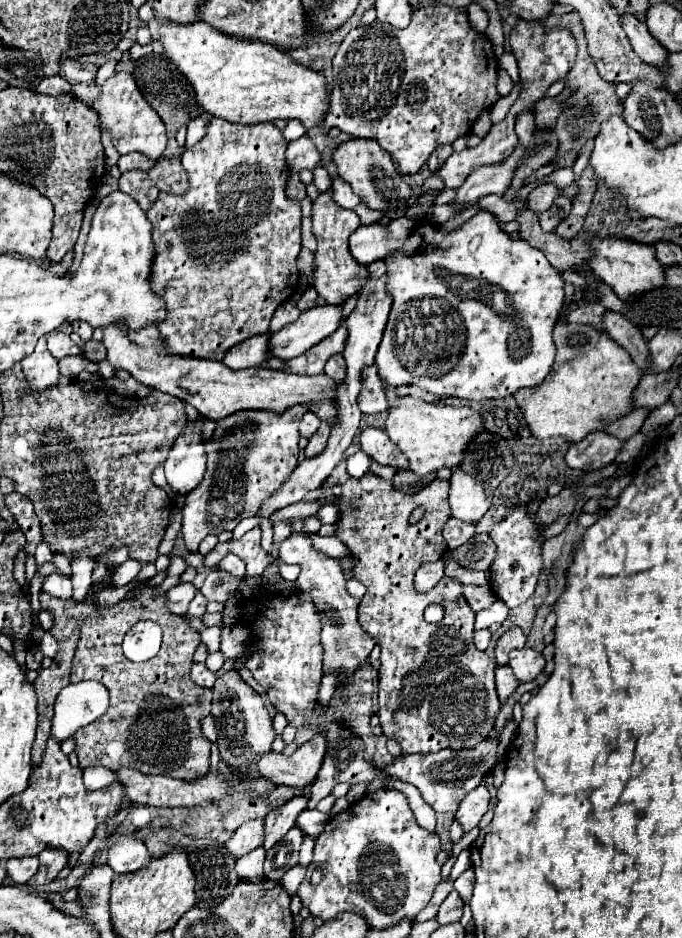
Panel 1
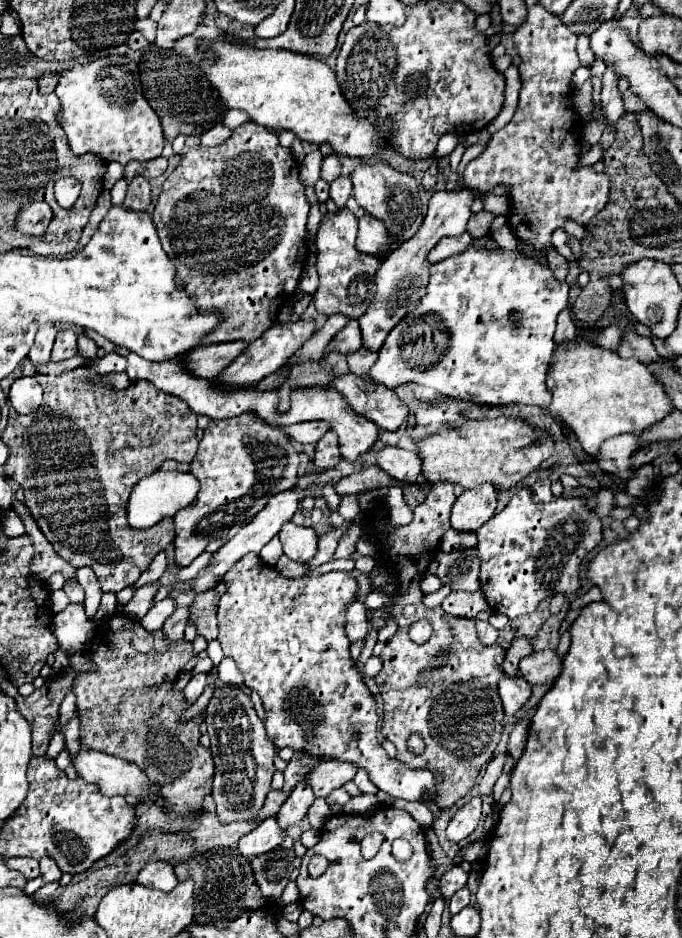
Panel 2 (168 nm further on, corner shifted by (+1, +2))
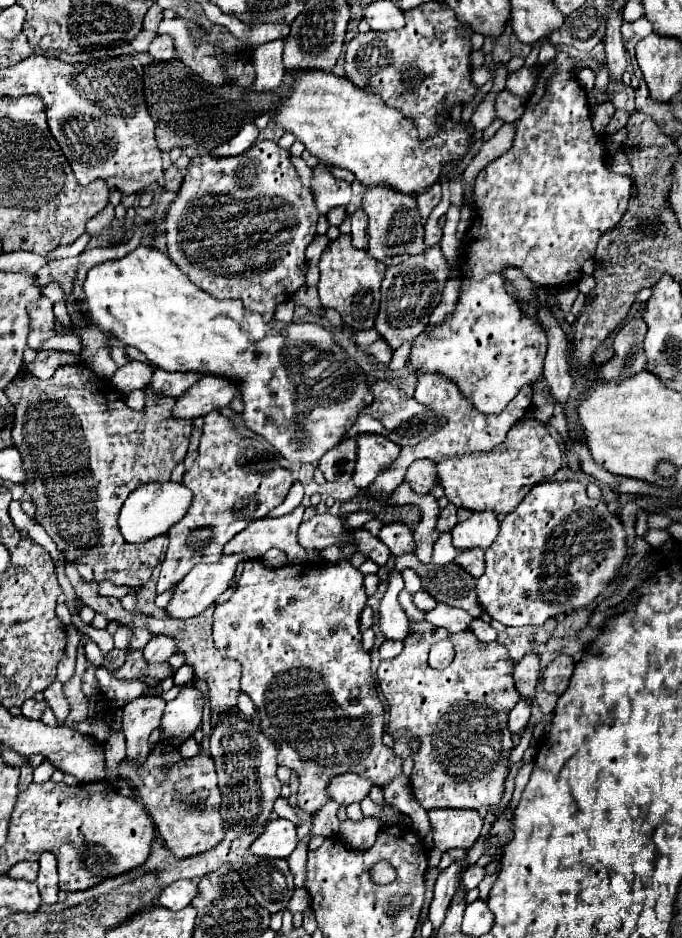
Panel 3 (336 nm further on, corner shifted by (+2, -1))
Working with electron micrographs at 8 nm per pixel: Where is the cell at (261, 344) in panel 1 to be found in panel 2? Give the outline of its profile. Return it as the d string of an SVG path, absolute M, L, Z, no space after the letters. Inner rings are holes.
M237 340L237 342L225 342L225 344L211 344L211 346L203 346L203 348L195 348L193 352L189 352L185 356L187 368L201 378L213 378L217 374L221 374L243 350L245 350L245 342Z

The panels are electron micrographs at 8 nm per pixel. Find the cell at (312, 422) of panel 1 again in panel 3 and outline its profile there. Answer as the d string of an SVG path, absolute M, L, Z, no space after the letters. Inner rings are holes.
M376 381L372 385L372 393L374 393L374 403L368 405L368 409L360 411L356 425L348 431L350 437L362 435L362 433L376 433L376 435L388 437L400 447L412 447L428 439L438 429L438 415L430 411L426 405L418 403L416 399L406 397L406 393L400 387L388 381Z

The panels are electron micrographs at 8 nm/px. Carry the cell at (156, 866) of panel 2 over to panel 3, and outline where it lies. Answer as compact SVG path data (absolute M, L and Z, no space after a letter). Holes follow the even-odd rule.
M184 879L184 881L176 881L172 885L168 885L158 901L160 905L164 905L166 909L172 909L172 911L180 911L184 907L188 907L192 903L192 899L198 895L198 885L190 879Z

